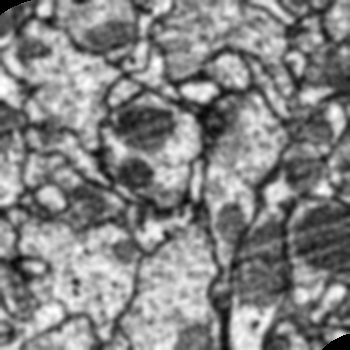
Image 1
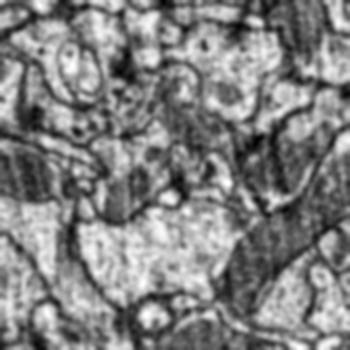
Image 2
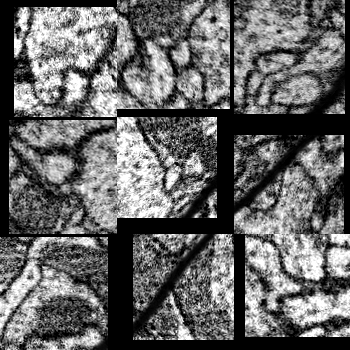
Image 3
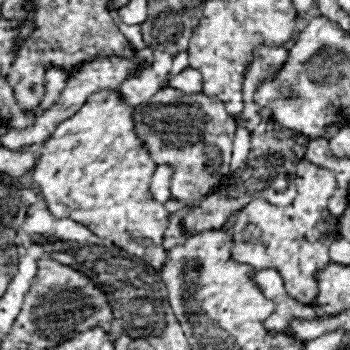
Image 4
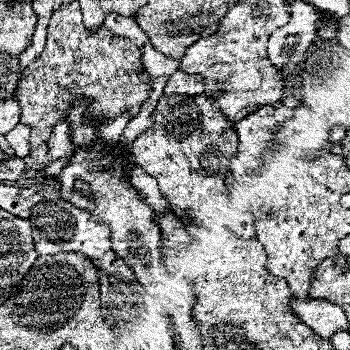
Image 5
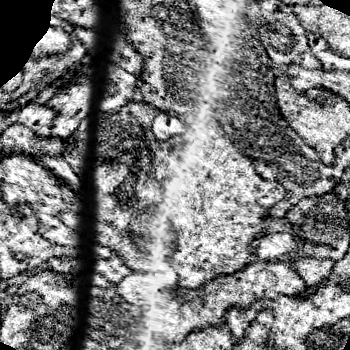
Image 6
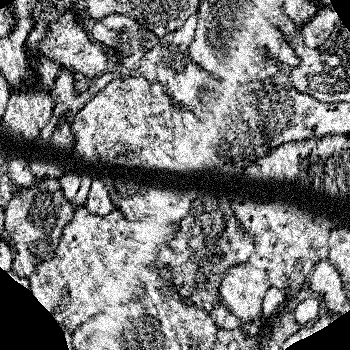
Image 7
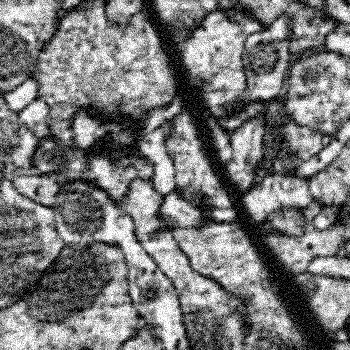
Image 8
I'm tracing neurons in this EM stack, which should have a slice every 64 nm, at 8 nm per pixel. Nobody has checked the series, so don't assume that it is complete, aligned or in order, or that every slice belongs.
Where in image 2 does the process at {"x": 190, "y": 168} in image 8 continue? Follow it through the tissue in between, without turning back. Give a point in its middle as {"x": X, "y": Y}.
{"x": 137, "y": 165}

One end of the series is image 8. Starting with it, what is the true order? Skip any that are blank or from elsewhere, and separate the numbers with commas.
8, 5, 1, 7, 4, 3, 6, 2

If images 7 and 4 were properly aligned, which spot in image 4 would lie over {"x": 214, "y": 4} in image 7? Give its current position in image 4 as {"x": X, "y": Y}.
{"x": 30, "y": 301}

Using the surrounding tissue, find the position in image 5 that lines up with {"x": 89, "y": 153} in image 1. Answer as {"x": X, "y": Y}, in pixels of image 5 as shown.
{"x": 233, "y": 124}

